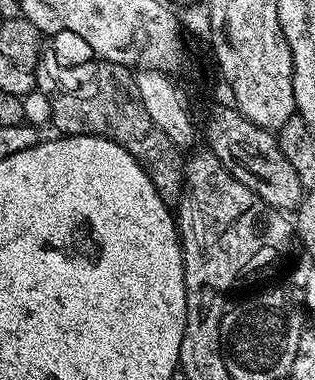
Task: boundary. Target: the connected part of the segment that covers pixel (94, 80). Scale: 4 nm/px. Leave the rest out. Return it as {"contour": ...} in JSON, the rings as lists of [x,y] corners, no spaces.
{"contour":[[[47,51],[42,52],[40,54],[40,60],[37,62],[37,66],[35,68],[35,72],[37,75],[37,89],[41,90],[45,93],[47,99],[50,100],[51,103],[51,111],[53,112],[52,118],[52,128],[57,128],[56,132],[61,135],[68,135],[71,137],[105,137],[108,141],[113,141],[119,147],[123,147],[133,158],[136,159],[137,162],[141,164],[145,169],[145,174],[149,176],[151,179],[151,183],[155,188],[157,188],[157,193],[161,198],[165,200],[167,203],[173,203],[180,198],[181,190],[183,188],[183,157],[180,157],[178,146],[173,145],[171,143],[171,139],[167,139],[167,135],[163,135],[163,131],[159,131],[159,127],[155,127],[155,123],[151,123],[151,115],[147,115],[147,111],[143,107],[143,103],[141,100],[137,99],[133,101],[133,105],[129,102],[129,97],[125,93],[120,93],[119,90],[113,89],[117,85],[117,81],[115,78],[109,74],[110,66],[105,63],[98,64],[98,69],[96,69],[93,65],[77,65],[74,69],[68,69],[65,65],[60,65],[59,62],[56,61],[55,58],[52,57],[51,54],[47,53]]]}

